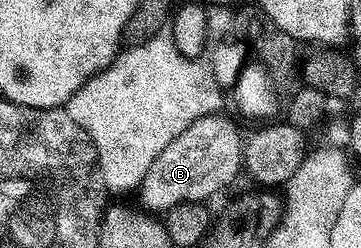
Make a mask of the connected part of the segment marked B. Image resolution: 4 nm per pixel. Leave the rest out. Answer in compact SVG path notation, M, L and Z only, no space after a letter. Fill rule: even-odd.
M215 114L199 118L162 149L138 188L139 206L145 212L160 215L180 203L206 201L228 186L241 172L242 137L235 125L222 116Z

